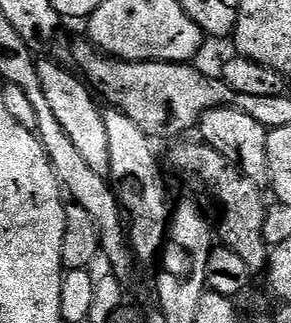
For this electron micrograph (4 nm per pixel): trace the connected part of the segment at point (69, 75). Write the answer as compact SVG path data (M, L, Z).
M39 62L37 68L40 85L44 85L44 97L52 104L52 113L56 121L60 121L64 133L68 133L72 145L76 145L76 150L84 156L84 162L89 167L96 169L96 173L109 176L108 133L104 133L103 108L98 107L99 100L94 92L73 70L70 72L58 63Z

